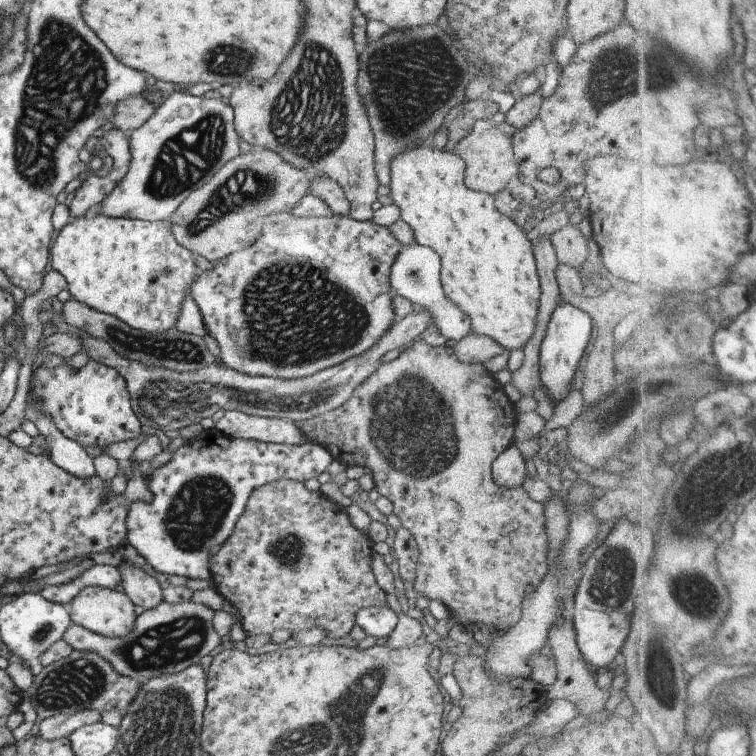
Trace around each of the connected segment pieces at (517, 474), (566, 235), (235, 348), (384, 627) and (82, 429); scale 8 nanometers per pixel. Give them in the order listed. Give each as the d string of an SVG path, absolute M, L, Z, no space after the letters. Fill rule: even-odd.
M513 446L503 450L491 462L490 476L501 488L521 487L524 474L524 460Z
M575 225L563 226L550 235L555 261L579 269L589 254L588 240Z
M330 215L327 217L294 216L293 220L285 220L281 224L271 224L263 228L263 234L259 232L255 242L249 246L243 246L243 250L237 250L232 254L223 256L221 260L212 263L211 270L197 273L193 282L189 284L189 294L195 302L203 320L206 334L212 337L219 346L219 358L226 369L231 369L238 374L253 377L268 377L280 380L295 380L295 378L307 378L317 372L329 369L341 362L364 354L373 348L373 344L391 328L393 316L393 306L391 306L392 294L389 293L389 266L401 250L402 245L398 244L388 229L377 226L371 221L357 221L346 216Z
M369 606L355 610L353 624L358 626L365 636L385 639L398 623L396 615L388 606Z
M89 359L77 370L68 363L55 368L41 366L32 372L35 374L29 378L29 386L33 386L31 396L41 402L43 412L49 414L65 438L84 447L108 446L140 435L141 426L130 406L125 382L113 368Z

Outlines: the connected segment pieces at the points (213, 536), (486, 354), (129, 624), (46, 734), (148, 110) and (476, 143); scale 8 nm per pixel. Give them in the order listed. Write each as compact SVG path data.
M215 428L209 432L211 434L192 438L177 448L168 462L151 472L149 482L144 482L153 496L151 502L127 503L125 544L131 545L145 563L154 569L154 573L211 582L208 559L219 544L231 535L237 518L245 509L249 494L280 479L302 483L309 478L316 478L333 459L325 448L314 443L287 446L259 440L225 438Z
M470 333L463 336L460 340L451 344L455 358L461 364L477 364L487 362L495 356L501 355L503 350L501 346L497 346L497 342L493 342L489 336L481 336Z
M85 588L65 607L70 624L77 624L87 632L93 632L105 638L115 638L115 640L127 636L129 630L133 630L136 618L129 598L117 590L107 590L107 588Z
M83 710L74 714L55 714L39 720L38 736L43 740L54 740L69 737L77 728L100 720L100 713L95 710Z
M143 96L125 98L123 102L117 102L110 122L127 135L139 128L157 107L157 104L151 104Z
M479 119L473 130L461 138L453 148L453 154L463 162L463 186L473 192L485 192L491 197L503 188L509 188L517 177L517 162L511 152L511 136L497 130L491 119Z

